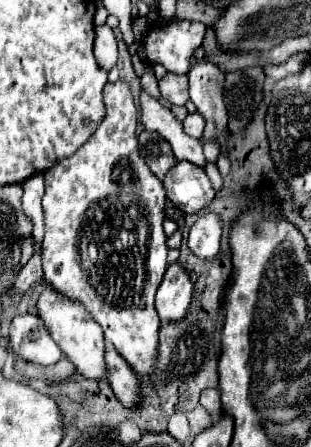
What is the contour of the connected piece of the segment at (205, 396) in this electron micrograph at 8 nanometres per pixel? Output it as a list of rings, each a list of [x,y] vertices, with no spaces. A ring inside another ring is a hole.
[[[206,388],[206,390],[202,392],[202,396],[200,396],[200,404],[202,404],[210,414],[220,412],[220,410],[222,410],[220,390],[216,390],[216,388]]]

